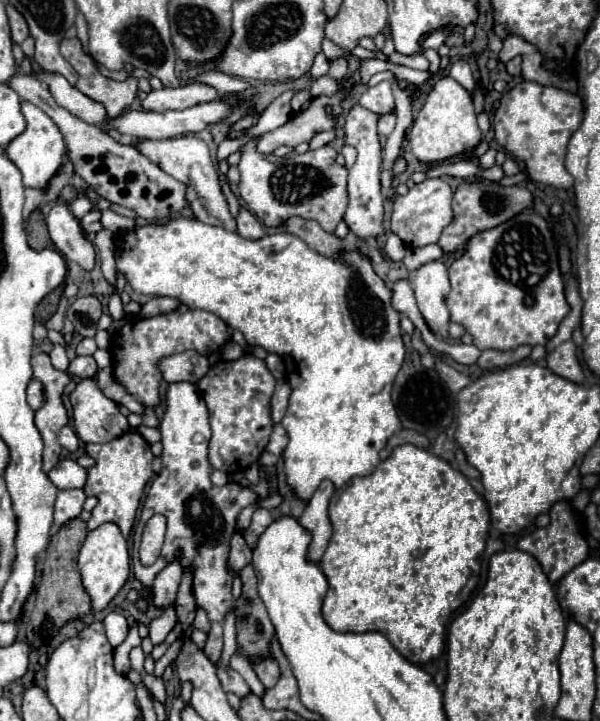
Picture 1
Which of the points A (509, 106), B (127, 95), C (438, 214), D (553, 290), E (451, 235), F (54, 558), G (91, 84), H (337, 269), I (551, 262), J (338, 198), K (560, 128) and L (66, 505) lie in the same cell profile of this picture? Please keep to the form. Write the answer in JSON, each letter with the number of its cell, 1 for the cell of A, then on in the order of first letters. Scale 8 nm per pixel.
{"A":1,"B":2,"C":3,"D":4,"E":5,"F":6,"G":2,"H":7,"I":4,"J":8,"K":1,"L":9}

